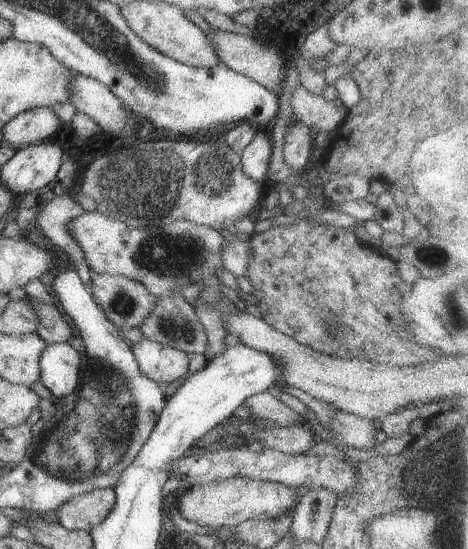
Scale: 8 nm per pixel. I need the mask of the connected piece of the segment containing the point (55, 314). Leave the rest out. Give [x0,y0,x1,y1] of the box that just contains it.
[26,296,72,344]

